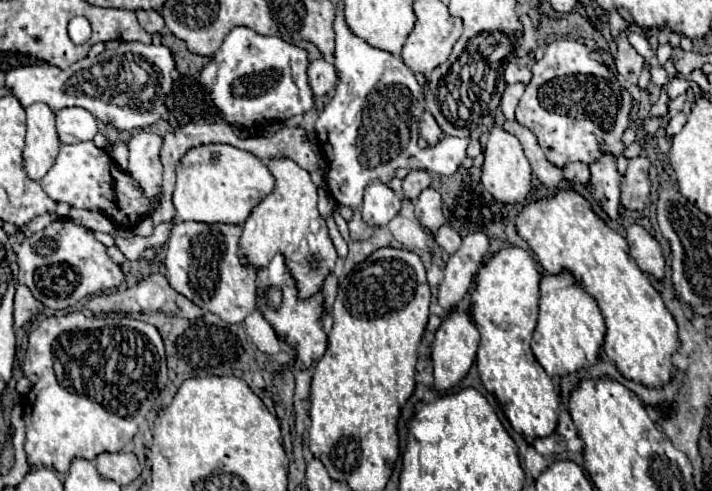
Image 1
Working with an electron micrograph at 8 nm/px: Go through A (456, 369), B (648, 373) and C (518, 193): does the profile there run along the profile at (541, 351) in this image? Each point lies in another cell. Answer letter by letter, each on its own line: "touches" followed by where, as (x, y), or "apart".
A: apart
B: touches (588, 294)
C: apart

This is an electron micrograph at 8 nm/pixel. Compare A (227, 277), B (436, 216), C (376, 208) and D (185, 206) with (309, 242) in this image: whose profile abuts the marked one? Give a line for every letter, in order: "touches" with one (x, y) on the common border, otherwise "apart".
A: touches (239, 254)
B: apart
C: apart
D: touches (265, 194)

